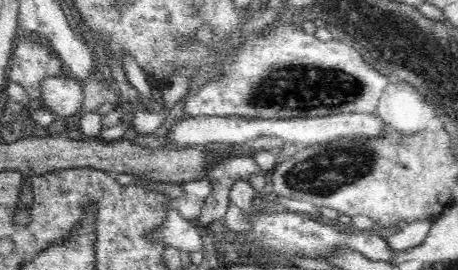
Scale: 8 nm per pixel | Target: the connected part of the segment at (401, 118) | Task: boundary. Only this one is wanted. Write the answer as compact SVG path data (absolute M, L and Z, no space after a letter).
M398 77L385 88L375 112L384 121L384 124L404 136L426 130L428 122L436 116L432 104L426 104L420 91L414 86L410 86L410 82L399 81Z

